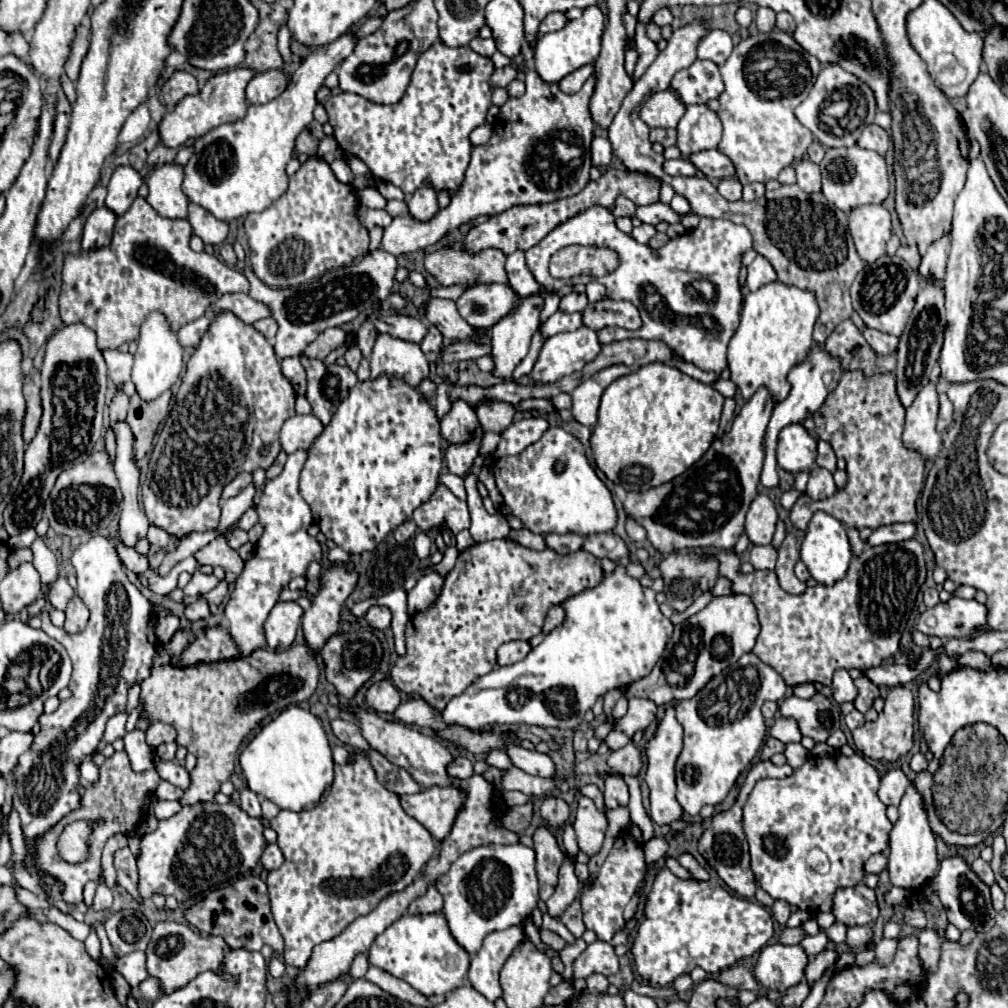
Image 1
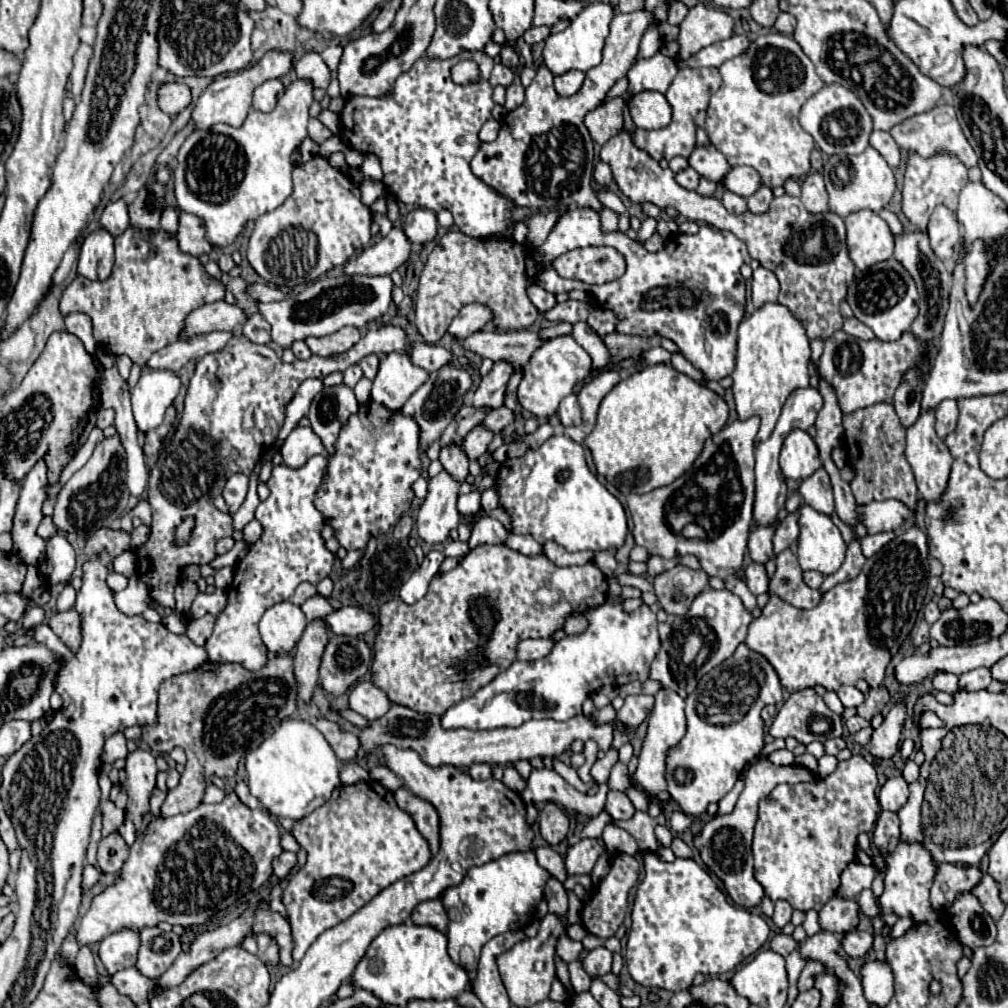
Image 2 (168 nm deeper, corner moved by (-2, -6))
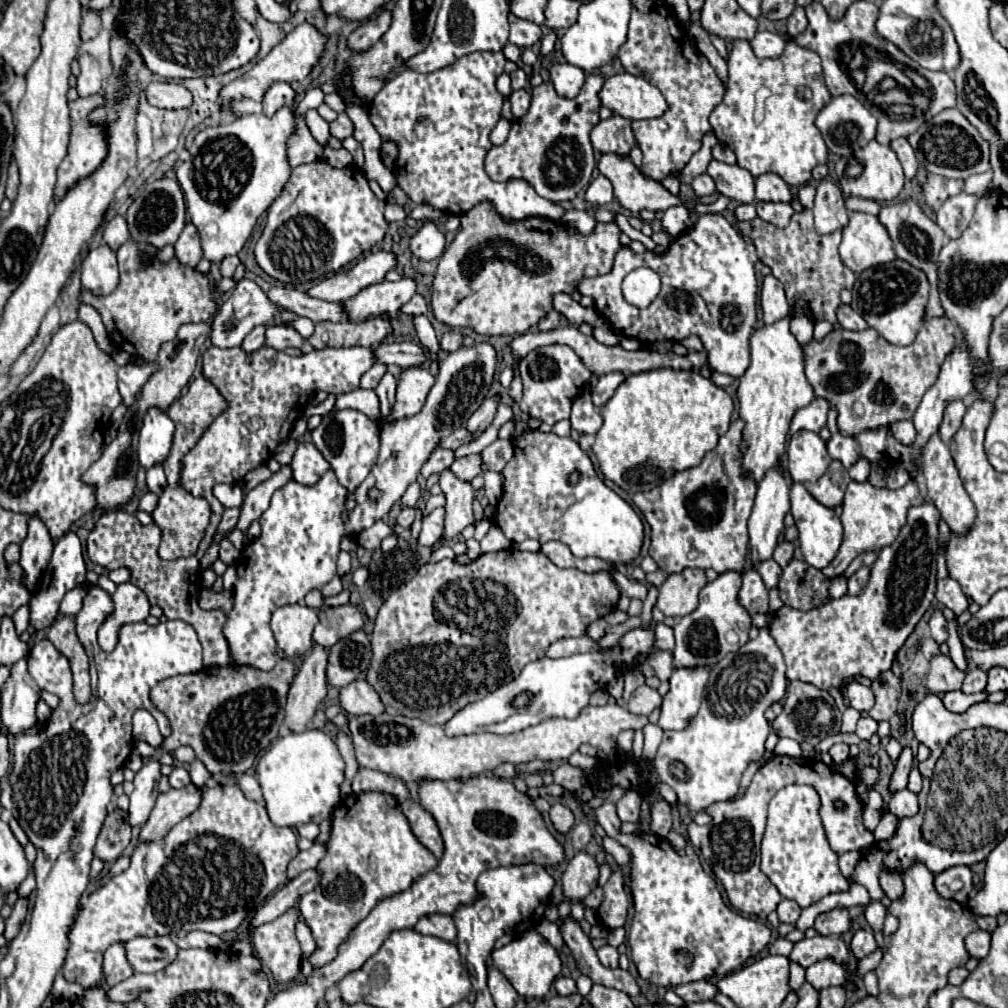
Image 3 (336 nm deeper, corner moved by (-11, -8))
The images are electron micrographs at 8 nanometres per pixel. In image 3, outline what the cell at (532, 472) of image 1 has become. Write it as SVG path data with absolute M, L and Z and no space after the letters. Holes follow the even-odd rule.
M525 430L511 442L515 454L503 470L503 496L497 504L495 524L513 544L519 544L527 538L535 538L541 544L549 540L559 540L567 544L577 558L597 556L609 564L629 564L639 556L643 544L643 522L639 514L603 484L589 456L579 448L573 438L561 438L553 432L545 434L541 430Z

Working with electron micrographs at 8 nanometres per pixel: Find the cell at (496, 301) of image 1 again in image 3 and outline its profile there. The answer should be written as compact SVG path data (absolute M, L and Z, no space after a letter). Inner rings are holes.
M455 330L445 332L445 334L441 336L439 346L441 346L443 352L455 352L457 348L463 346L463 334L461 334L461 332L455 332Z

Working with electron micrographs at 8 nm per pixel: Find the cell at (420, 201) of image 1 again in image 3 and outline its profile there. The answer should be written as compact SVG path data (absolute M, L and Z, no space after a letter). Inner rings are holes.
M425 222L421 230L411 238L409 248L411 254L419 260L435 260L445 250L445 236L433 222Z

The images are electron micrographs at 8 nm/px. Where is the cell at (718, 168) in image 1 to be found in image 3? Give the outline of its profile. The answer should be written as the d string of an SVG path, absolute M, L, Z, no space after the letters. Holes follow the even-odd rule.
M763 174L757 178L755 196L761 202L793 202L789 186L777 174Z

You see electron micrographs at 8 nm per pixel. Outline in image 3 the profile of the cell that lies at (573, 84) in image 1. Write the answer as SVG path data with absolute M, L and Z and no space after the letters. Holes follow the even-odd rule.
M553 64L551 66L551 82L559 96L563 98L575 98L585 82L585 74L581 68L573 64Z

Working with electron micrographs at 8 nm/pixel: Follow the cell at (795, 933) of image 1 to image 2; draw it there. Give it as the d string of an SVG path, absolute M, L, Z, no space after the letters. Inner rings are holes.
M776 934L770 942L770 948L782 956L788 956L794 948L798 946L798 942L792 938L792 936L786 936L786 934Z

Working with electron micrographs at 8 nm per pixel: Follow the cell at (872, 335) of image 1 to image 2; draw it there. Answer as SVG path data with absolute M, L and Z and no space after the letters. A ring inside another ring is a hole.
M846 318L842 330L848 332L850 336L860 338L860 340L874 340L874 338L876 338L874 332L872 332L868 326L864 326L860 320L856 320L856 318Z

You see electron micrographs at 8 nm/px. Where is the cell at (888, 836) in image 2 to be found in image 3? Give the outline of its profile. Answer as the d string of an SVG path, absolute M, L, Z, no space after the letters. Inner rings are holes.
M885 814L879 822L879 826L875 828L875 840L887 840L887 836L891 836L891 832L895 832L895 824L897 824L897 816L891 816L891 814Z

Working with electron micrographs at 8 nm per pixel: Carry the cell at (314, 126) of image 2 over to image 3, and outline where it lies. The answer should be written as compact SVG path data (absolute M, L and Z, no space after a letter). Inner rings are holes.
M343 112L343 114L339 114L335 122L331 122L331 136L339 138L339 140L349 138L349 136L353 134L353 130L355 130L355 128L353 128L353 122L347 118L347 114L345 114L345 112Z

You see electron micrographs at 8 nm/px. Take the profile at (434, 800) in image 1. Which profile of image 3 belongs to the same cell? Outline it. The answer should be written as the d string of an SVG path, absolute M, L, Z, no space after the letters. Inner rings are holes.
M405 800L401 802L401 810L405 814L405 818L409 820L411 832L415 834L415 838L435 856L441 858L443 856L443 840L439 834L439 828L433 820L433 816L417 802L413 800Z

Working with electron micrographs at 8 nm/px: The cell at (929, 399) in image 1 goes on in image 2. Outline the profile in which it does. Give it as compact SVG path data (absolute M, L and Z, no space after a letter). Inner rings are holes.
M922 410L918 420L908 428L908 434L906 434L906 458L916 476L918 492L926 502L936 502L942 496L942 490L946 488L946 482L948 482L950 466L954 460L950 450L946 448L946 444L938 438L938 434L934 430L934 420L936 420L934 410Z

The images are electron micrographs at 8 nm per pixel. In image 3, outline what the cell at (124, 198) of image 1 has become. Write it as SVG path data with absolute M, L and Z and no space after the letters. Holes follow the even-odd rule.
M115 216L103 230L103 240L111 250L117 250L129 240L129 228L123 216Z

